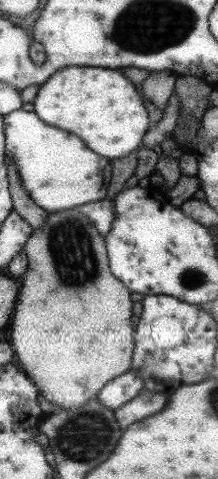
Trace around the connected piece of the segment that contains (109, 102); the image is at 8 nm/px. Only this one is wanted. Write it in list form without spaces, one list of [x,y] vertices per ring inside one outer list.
[[[63,68],[49,84],[40,86],[32,103],[37,116],[45,123],[57,124],[57,128],[81,136],[93,152],[110,160],[127,157],[137,150],[149,130],[149,114],[135,84],[109,68]]]

